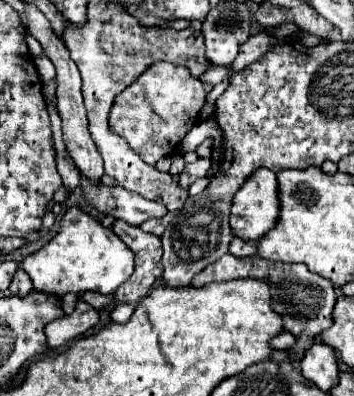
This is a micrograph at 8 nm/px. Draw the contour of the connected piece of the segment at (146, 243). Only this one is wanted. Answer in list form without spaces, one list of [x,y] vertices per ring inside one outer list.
[[[120,219],[114,221],[112,231],[134,251],[136,257],[132,277],[114,293],[114,297],[120,303],[136,305],[148,295],[152,283],[162,275],[162,243],[160,237],[146,233],[140,227],[132,227]]]

